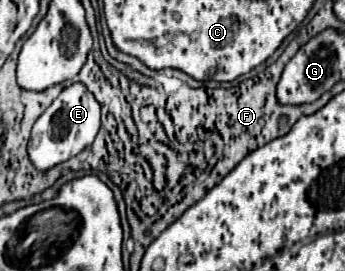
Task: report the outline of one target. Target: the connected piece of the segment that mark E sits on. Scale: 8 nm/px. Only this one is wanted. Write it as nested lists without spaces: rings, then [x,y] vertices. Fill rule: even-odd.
[[[67,82],[63,92],[53,100],[53,104],[37,118],[31,140],[29,140],[29,158],[37,170],[45,172],[71,156],[87,148],[101,128],[101,104],[87,90],[83,82]]]

